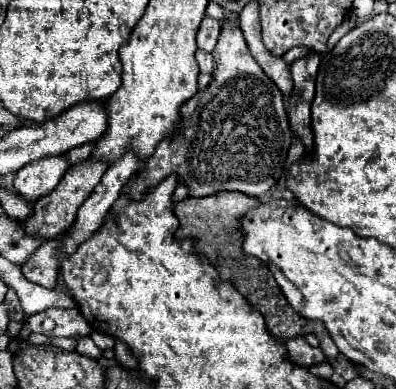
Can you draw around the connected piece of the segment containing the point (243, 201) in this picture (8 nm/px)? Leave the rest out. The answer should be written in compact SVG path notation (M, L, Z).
M219 192L219 194L207 196L207 198L205 196L203 198L189 196L183 202L175 204L173 212L181 222L175 236L177 238L195 238L197 252L209 256L213 266L219 270L221 280L233 282L235 288L249 300L249 304L265 316L267 328L273 336L277 336L281 340L289 340L289 338L297 338L297 336L315 334L321 340L321 348L323 348L325 356L329 360L333 360L333 358L337 358L339 350L337 350L335 342L331 340L325 324L321 320L307 320L307 318L299 316L289 306L281 288L275 284L269 268L261 260L257 260L255 256L245 256L245 252L241 252L241 240L243 240L241 218L245 218L245 214L251 212L251 208L257 208L259 204L261 204L259 200L249 198L241 192Z

